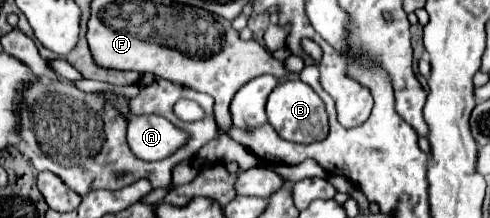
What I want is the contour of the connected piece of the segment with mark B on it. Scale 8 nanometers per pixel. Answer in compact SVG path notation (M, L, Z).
M282 81L268 97L266 103L268 123L278 131L282 139L296 143L322 141L328 135L328 115L324 111L322 99L302 81Z

